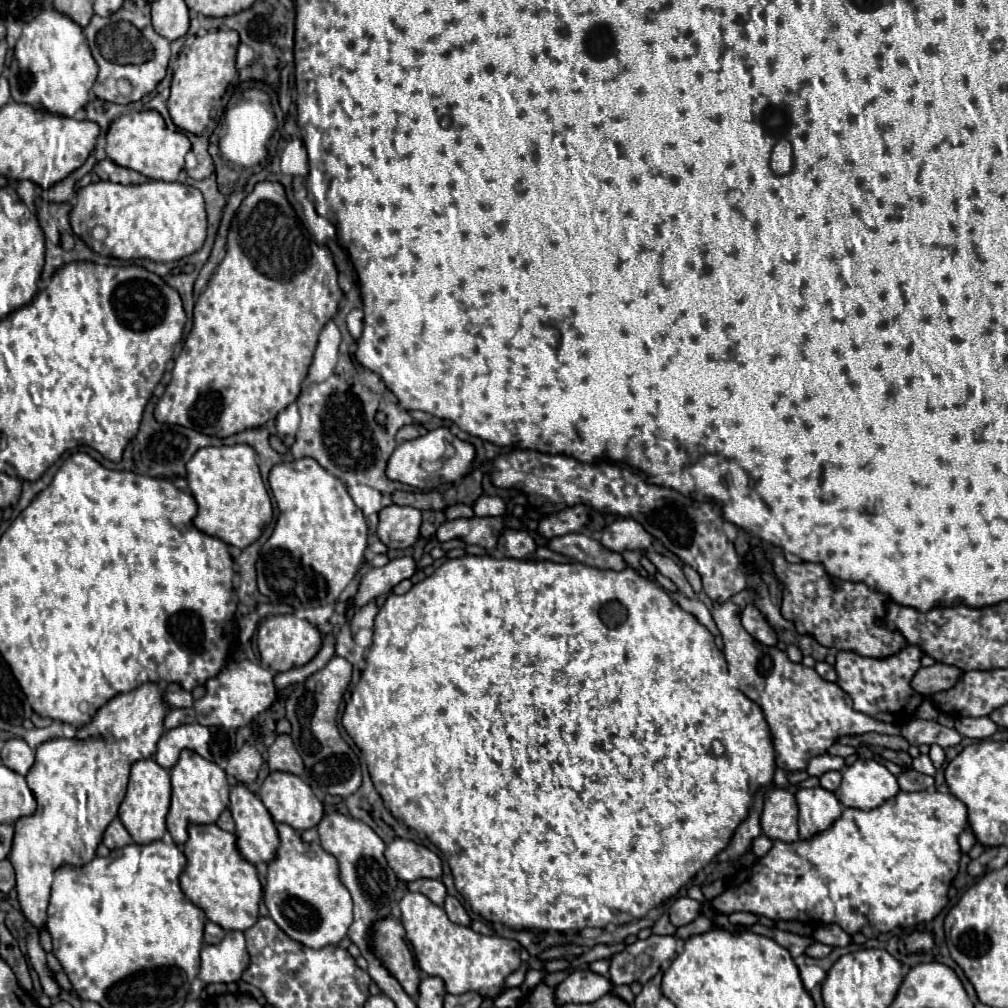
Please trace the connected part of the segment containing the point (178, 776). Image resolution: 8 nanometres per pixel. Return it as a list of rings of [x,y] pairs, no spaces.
[[[183,750],[179,762],[171,768],[171,808],[167,814],[167,830],[171,832],[175,844],[185,844],[189,834],[187,828],[191,824],[215,824],[219,814],[229,806],[229,782],[225,772],[205,758],[201,758],[197,752]]]

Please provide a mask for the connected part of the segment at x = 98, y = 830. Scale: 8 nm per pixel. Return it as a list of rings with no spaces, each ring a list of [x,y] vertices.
[[[145,684],[111,698],[87,726],[77,730],[77,736],[49,740],[37,748],[35,764],[25,776],[27,786],[35,794],[37,812],[17,820],[9,856],[17,872],[21,912],[35,930],[47,926],[47,904],[55,870],[61,866],[81,868],[97,856],[103,832],[125,798],[131,765],[155,754],[157,742],[165,732],[165,714],[167,706],[161,700],[159,686]]]

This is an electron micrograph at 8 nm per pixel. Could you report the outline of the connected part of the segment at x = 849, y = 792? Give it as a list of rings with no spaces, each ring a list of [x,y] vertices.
[[[859,758],[843,770],[843,780],[837,790],[843,806],[871,810],[899,792],[897,776],[873,758]]]

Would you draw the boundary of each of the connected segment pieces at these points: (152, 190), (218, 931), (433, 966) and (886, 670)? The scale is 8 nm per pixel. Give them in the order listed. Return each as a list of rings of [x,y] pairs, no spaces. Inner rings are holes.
[[[99,180],[77,192],[77,202],[71,210],[71,228],[101,256],[173,262],[201,250],[207,232],[207,216],[201,192],[187,184],[151,180],[137,186],[123,186]],[[95,226],[107,228],[103,242],[93,240],[91,230]]]
[[[215,922],[205,924],[205,944],[219,944],[223,936],[225,936],[225,930],[221,926],[217,926]]]
[[[407,892],[399,902],[401,922],[413,946],[419,968],[429,976],[439,976],[449,994],[477,992],[485,998],[497,998],[505,990],[505,978],[521,966],[521,944],[501,936],[483,936],[467,926],[453,924],[441,906],[435,906],[419,892]]]
[[[905,646],[897,654],[885,658],[865,658],[851,650],[839,650],[835,664],[839,676],[837,684],[851,696],[855,710],[875,720],[903,726],[911,718],[915,718],[915,710],[923,700],[923,696],[909,686],[913,674],[921,666],[921,656],[923,652],[917,646]]]

